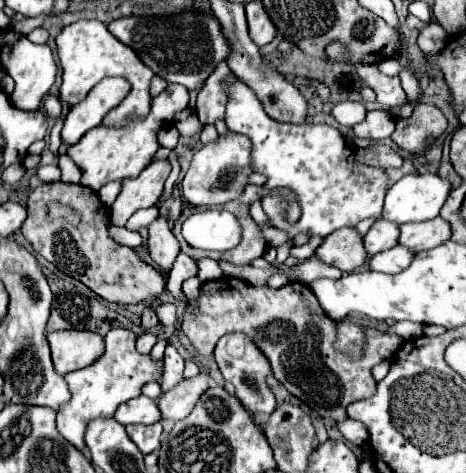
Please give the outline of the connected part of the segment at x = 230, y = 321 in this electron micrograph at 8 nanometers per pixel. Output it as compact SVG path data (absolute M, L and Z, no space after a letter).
M221 277L215 281L203 283L199 297L195 301L187 303L187 307L183 311L183 325L181 325L183 333L195 345L195 351L203 357L213 357L213 349L217 345L217 339L225 333L241 331L241 333L249 335L255 341L255 345L267 355L267 359L273 367L273 375L283 383L283 387L287 387L289 393L293 393L295 397L305 401L321 417L329 417L333 421L343 421L343 419L347 419L345 409L349 403L359 401L359 399L369 399L375 395L377 381L373 379L371 369L375 365L379 365L381 361L389 359L391 353L395 353L399 349L403 339L397 335L387 335L387 333L381 333L377 329L367 327L365 329L365 335L367 335L365 355L359 361L351 361L347 355L333 349L335 327L337 327L337 323L325 315L325 311L319 307L319 301L315 299L313 291L307 285L287 283L281 289L253 287L253 285L249 285L237 277Z

